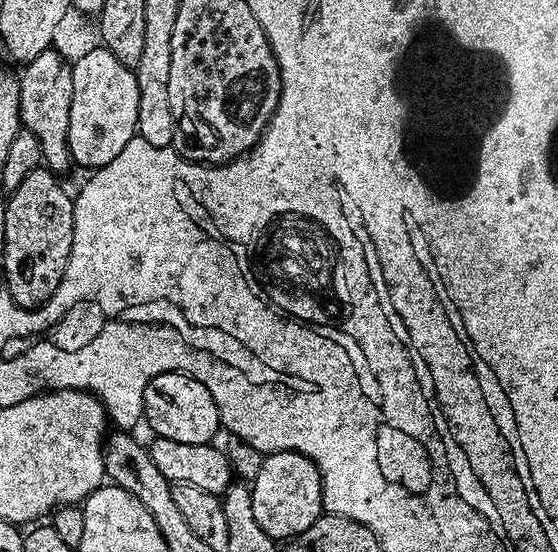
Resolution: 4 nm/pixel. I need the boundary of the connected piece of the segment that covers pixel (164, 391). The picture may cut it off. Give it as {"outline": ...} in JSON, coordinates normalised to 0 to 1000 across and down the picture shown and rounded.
{"outline":[[[290,674],[265,692],[256,708],[260,768],[289,793],[310,793],[310,801],[375,804],[396,783],[392,737],[382,728],[382,714],[353,685],[328,674]]]}

